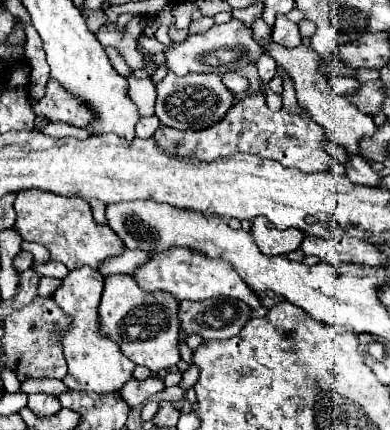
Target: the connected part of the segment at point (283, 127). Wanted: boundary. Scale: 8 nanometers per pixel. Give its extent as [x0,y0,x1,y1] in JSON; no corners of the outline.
[153,93,333,173]

